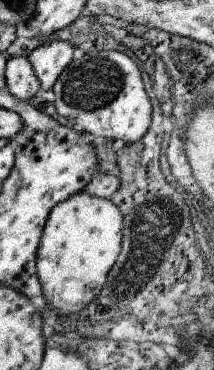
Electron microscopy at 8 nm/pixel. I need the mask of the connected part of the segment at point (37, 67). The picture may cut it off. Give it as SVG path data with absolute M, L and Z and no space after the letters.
M66 40L42 42L26 58L34 68L34 74L38 76L42 90L50 90L58 74L74 60L74 46Z

